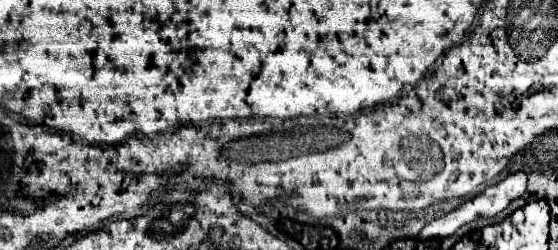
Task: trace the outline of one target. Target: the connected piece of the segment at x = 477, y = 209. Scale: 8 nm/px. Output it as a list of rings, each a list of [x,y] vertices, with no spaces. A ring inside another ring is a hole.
[[[516,171],[516,173],[510,173],[504,181],[490,185],[484,193],[462,203],[458,209],[454,209],[448,215],[450,229],[458,229],[460,225],[474,221],[478,215],[484,215],[484,217],[498,215],[508,207],[510,201],[518,199],[526,191],[526,181],[528,181],[528,173]]]

